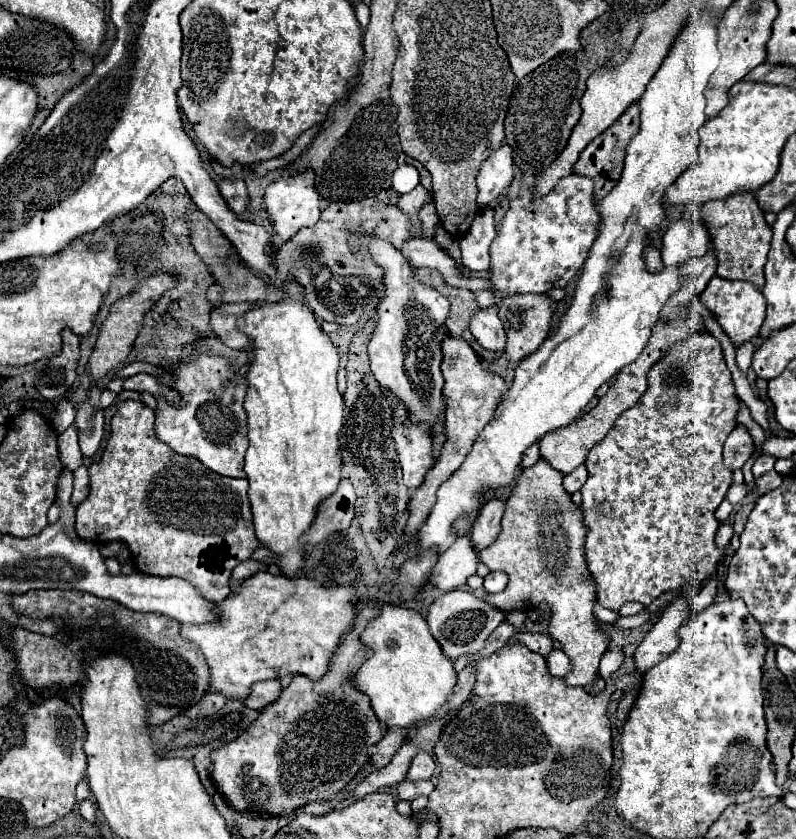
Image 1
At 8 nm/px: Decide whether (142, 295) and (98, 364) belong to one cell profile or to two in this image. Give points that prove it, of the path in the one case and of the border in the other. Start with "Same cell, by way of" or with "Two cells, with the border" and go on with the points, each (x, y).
Same cell, by way of (118, 328)

